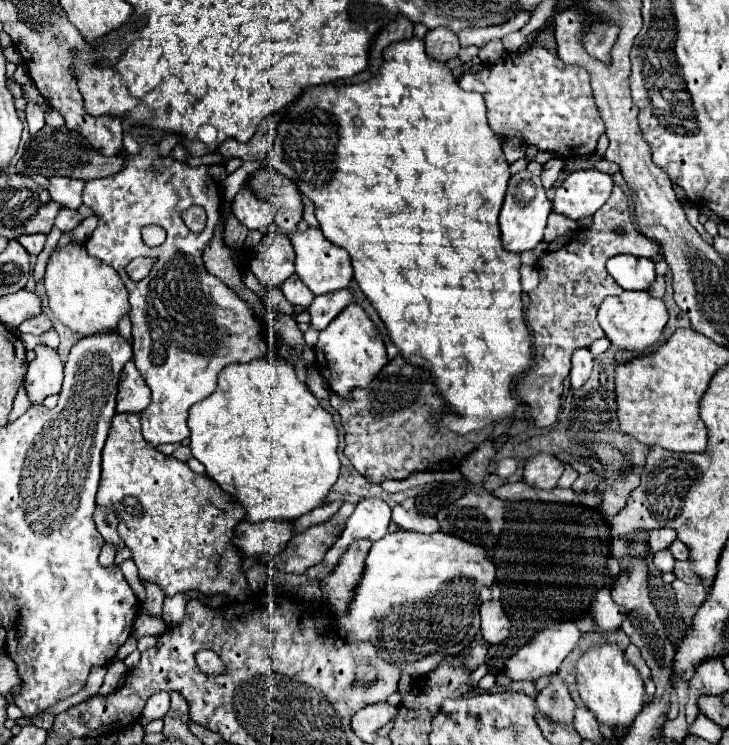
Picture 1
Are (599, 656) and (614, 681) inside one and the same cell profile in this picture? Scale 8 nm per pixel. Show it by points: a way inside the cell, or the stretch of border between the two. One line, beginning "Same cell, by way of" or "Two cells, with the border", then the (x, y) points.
Same cell, by way of (602, 669)

